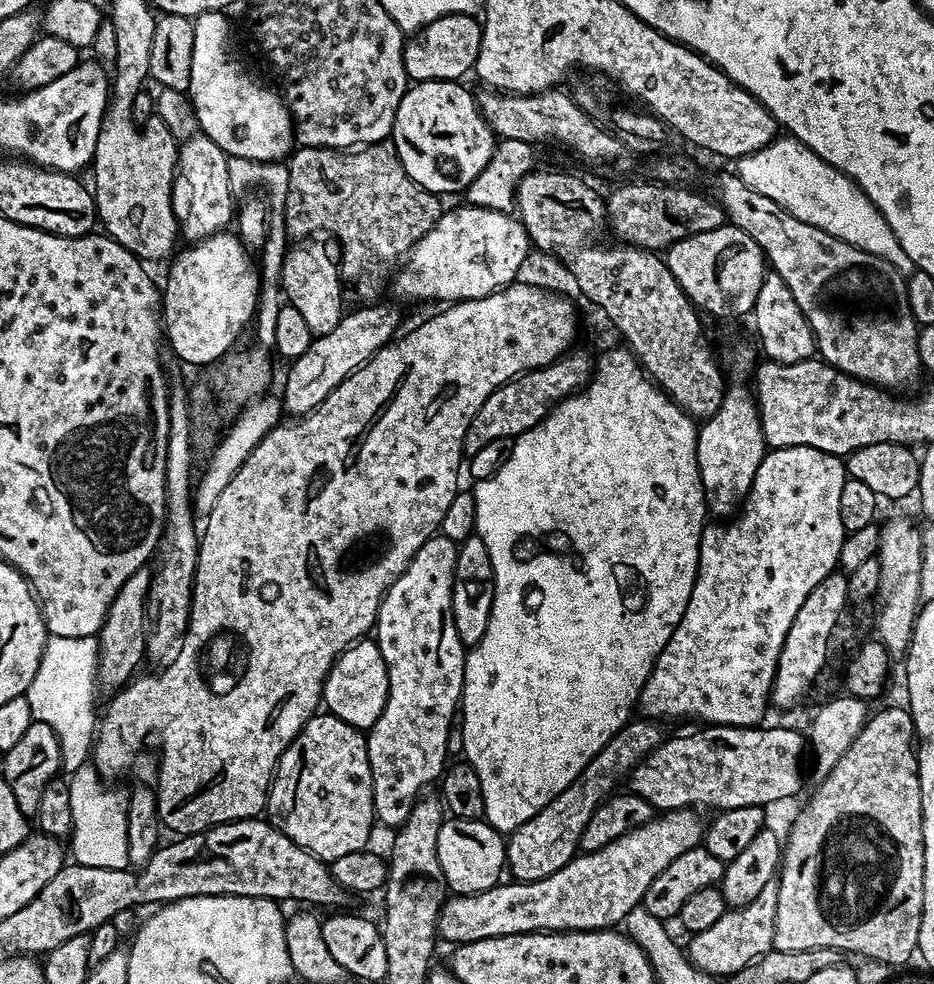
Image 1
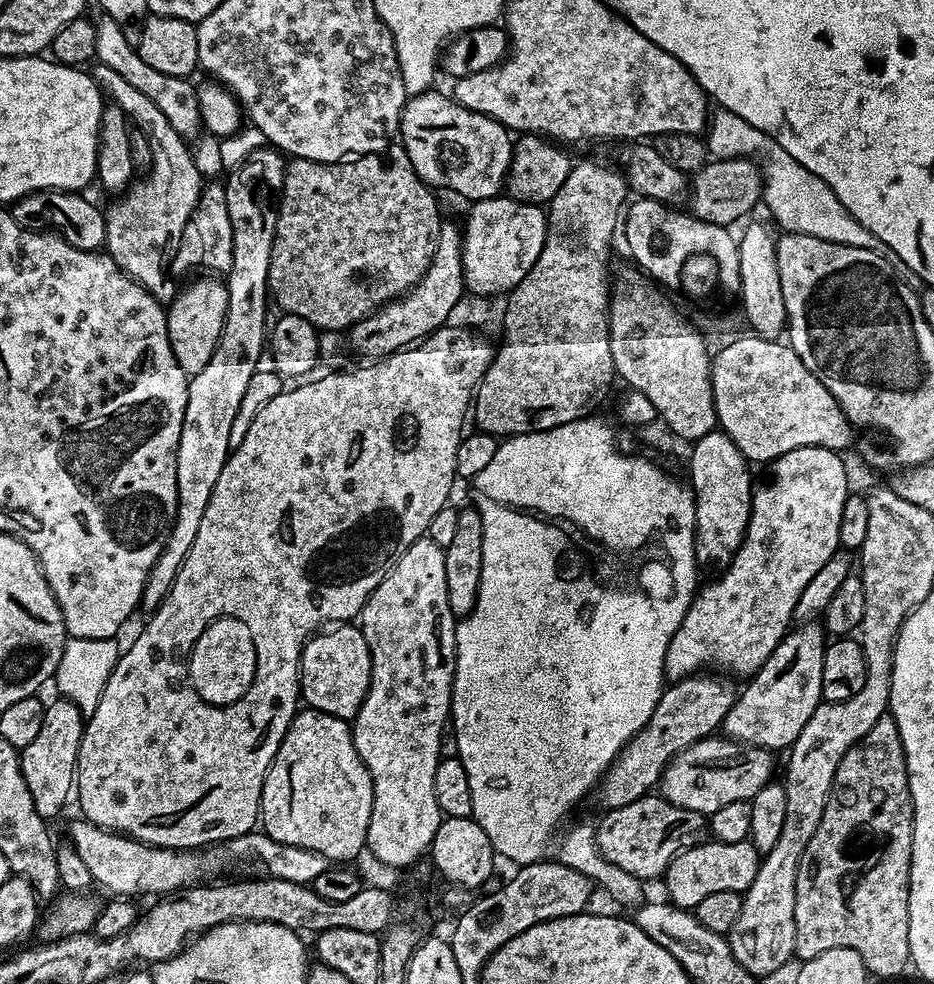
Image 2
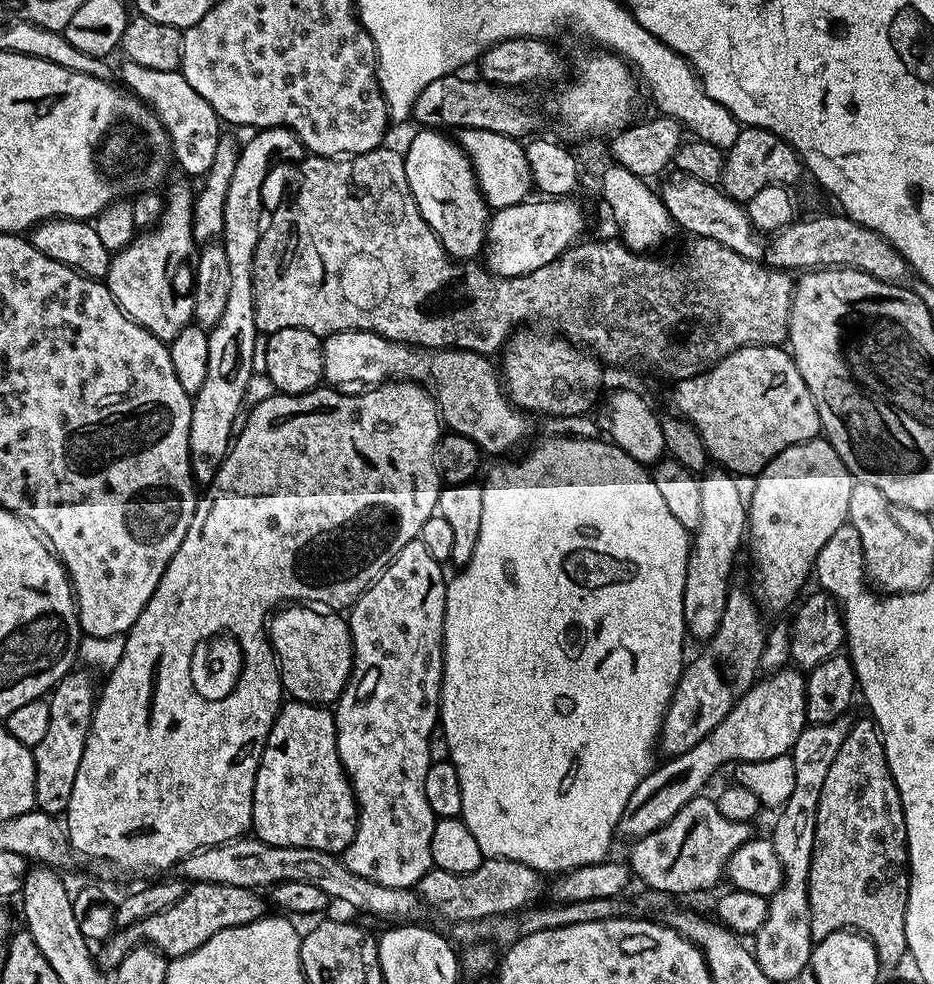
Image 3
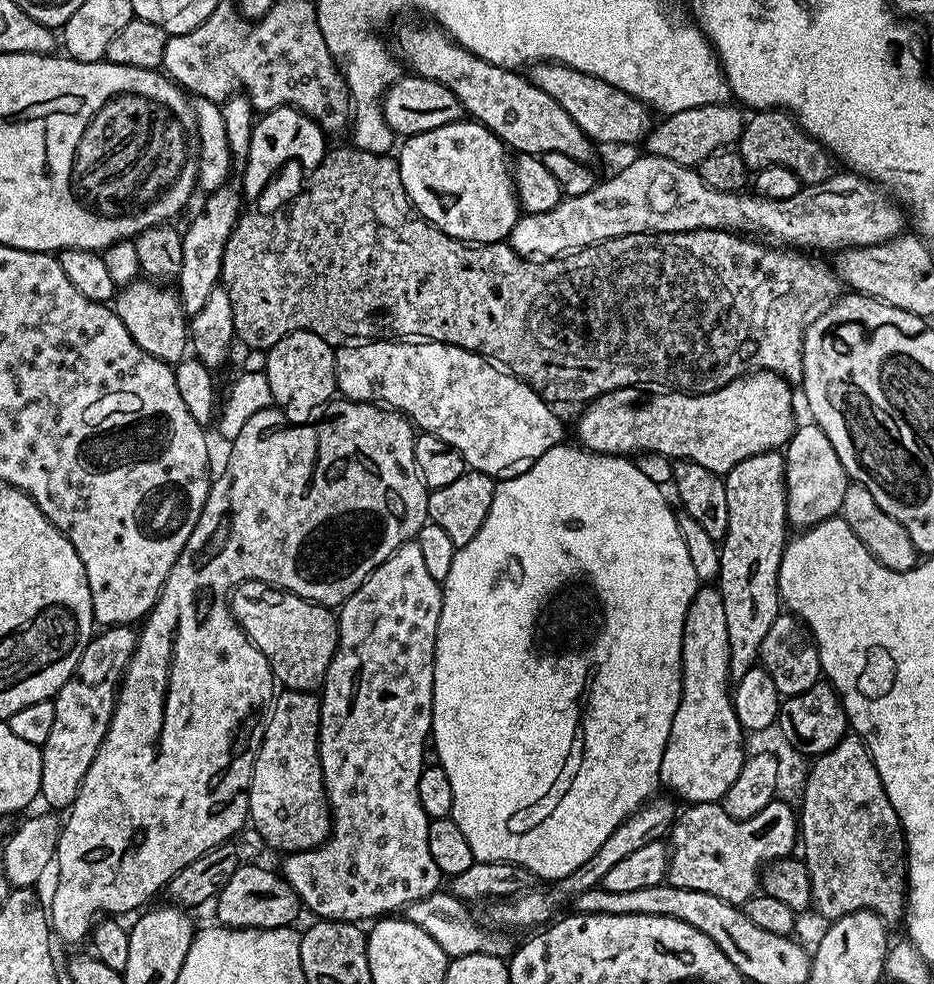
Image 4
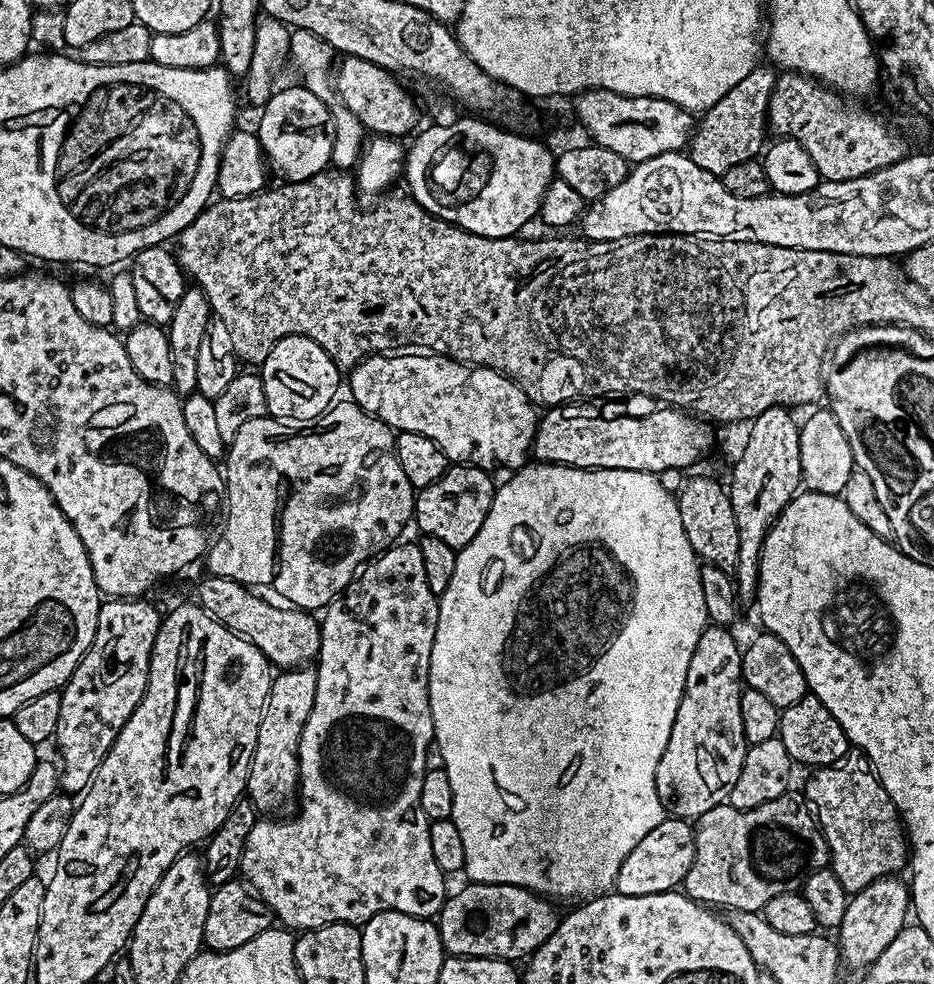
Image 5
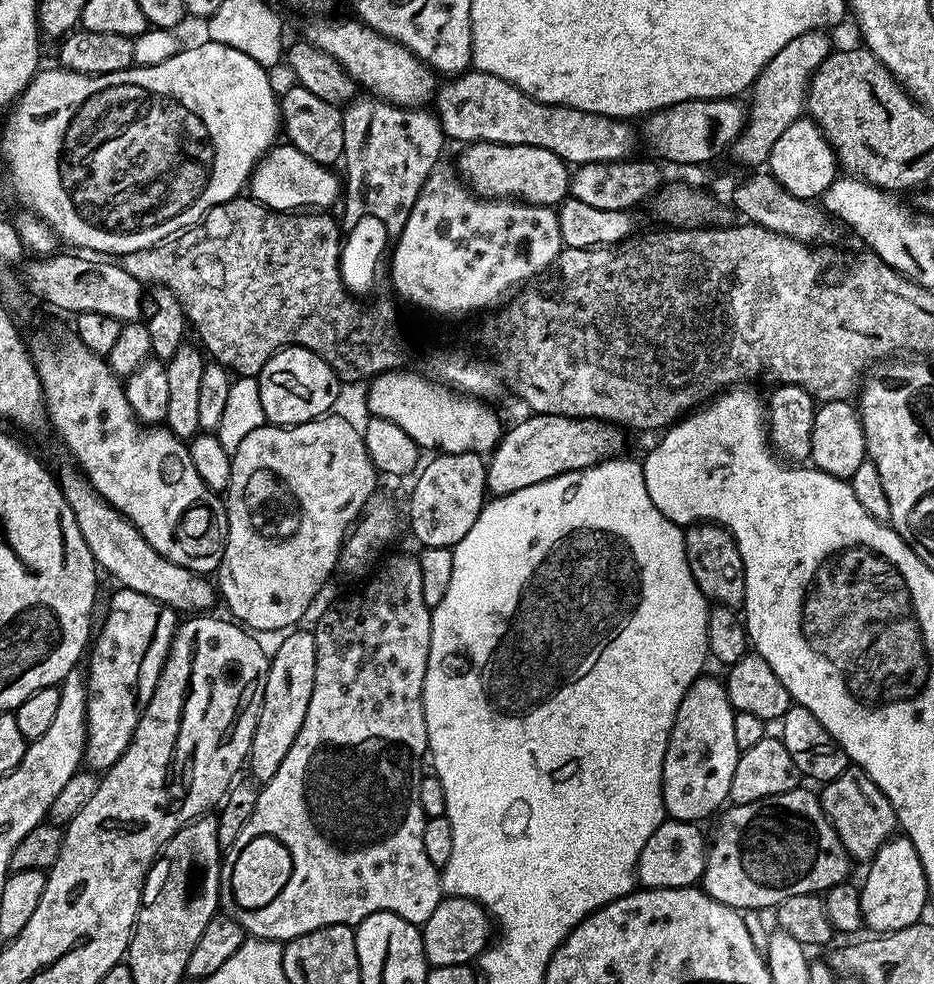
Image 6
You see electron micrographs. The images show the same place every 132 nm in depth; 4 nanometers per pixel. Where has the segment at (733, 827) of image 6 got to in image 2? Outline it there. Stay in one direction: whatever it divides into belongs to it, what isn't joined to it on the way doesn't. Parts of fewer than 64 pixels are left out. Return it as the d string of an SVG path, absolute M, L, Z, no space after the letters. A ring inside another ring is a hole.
M649 794L638 798L638 802L630 802L630 806L618 806L607 809L600 821L595 821L596 850L608 864L618 866L626 874L634 874L642 882L649 882L663 877L664 871L679 852L685 852L696 844L705 843L710 836L710 824L705 816L694 810L686 810L682 806L674 806L659 794Z

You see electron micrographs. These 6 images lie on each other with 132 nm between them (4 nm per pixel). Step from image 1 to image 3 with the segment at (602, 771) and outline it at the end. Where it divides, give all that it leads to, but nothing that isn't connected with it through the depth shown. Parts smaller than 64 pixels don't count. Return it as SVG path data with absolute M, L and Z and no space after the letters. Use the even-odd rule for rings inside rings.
M736 586L729 592L726 598L726 610L722 610L720 628L701 647L704 649L701 650L700 657L693 664L691 661L681 672L680 681L672 691L672 701L668 703L658 741L659 751L664 751L665 757L680 756L686 750L693 748L699 740L706 739L724 721L726 714L730 714L733 704L738 703L756 683L766 635L766 624L760 621L759 611L761 612L758 601L751 591L743 592L740 586Z

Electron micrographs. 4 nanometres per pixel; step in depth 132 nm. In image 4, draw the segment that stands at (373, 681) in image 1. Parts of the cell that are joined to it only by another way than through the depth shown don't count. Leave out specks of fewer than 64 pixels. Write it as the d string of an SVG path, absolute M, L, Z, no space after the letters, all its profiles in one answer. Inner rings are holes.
M260 580L237 584L230 593L230 607L252 646L268 659L277 685L294 692L310 692L323 685L340 637L338 616L331 607L273 590Z

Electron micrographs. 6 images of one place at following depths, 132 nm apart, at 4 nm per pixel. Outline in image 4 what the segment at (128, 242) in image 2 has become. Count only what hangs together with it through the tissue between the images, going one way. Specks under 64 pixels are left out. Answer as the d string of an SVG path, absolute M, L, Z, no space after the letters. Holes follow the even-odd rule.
M137 278L117 291L114 307L118 318L122 318L122 326L130 330L130 338L146 354L173 366L185 359L190 348L190 320L184 315L180 293L175 287Z

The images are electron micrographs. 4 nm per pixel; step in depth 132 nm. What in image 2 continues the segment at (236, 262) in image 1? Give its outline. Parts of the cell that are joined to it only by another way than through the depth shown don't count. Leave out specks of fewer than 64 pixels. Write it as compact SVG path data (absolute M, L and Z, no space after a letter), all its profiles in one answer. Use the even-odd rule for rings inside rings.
M208 278L212 280L196 280L189 288L181 287L176 295L172 297L166 308L168 318L168 337L170 338L170 346L174 350L174 358L178 362L178 366L182 366L182 370L186 374L195 374L202 370L202 366L206 366L206 362L210 362L210 358L214 354L214 350L220 341L222 334L222 326L226 318L226 306L228 305L228 286L227 283L218 281L216 278Z

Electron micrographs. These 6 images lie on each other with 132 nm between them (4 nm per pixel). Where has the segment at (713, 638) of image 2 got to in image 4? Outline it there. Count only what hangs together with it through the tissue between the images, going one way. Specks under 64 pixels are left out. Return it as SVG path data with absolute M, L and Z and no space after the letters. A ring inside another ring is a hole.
M814 422L801 423L793 432L791 440L786 445L786 463L784 466L784 481L788 487L788 522L793 529L803 530L821 524L823 520L831 520L839 513L842 498L846 498L849 486L848 471L842 466L830 438Z

